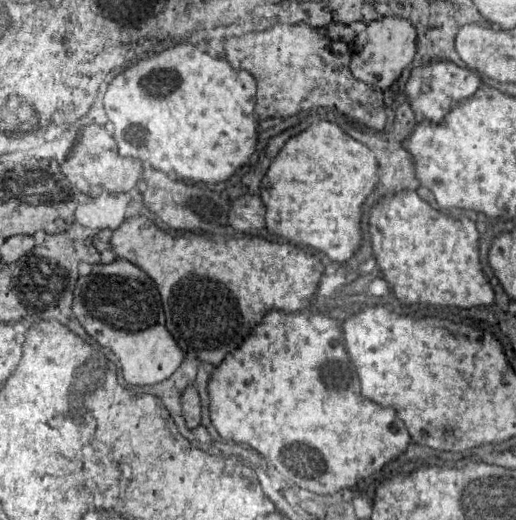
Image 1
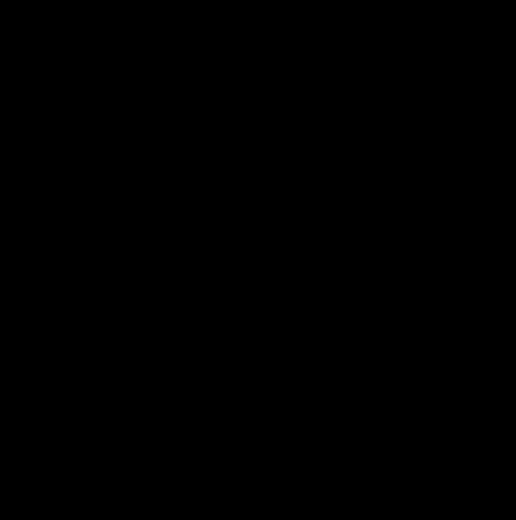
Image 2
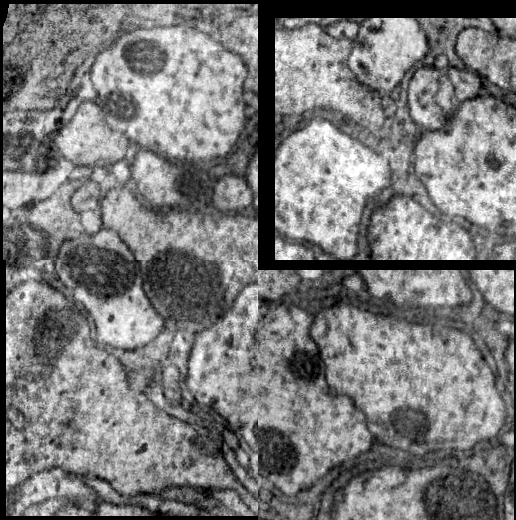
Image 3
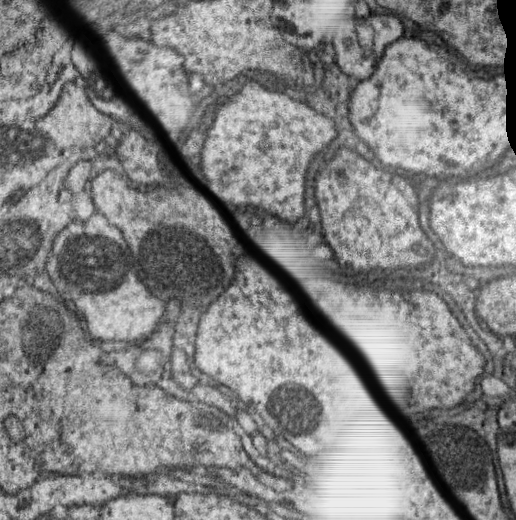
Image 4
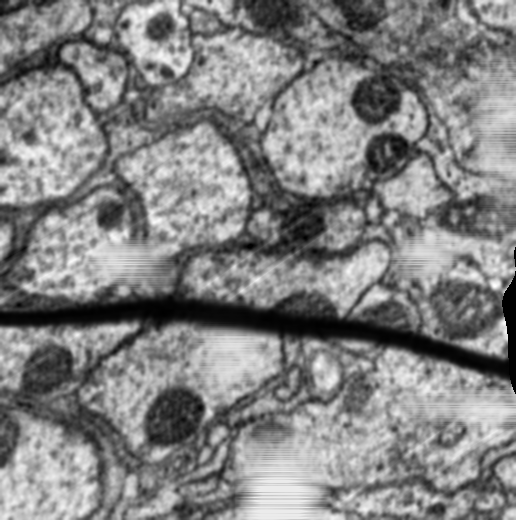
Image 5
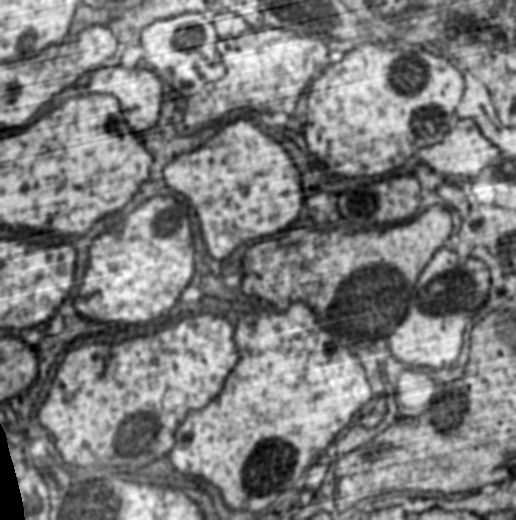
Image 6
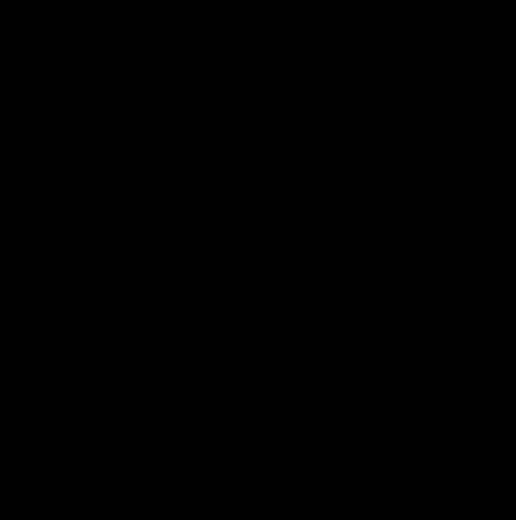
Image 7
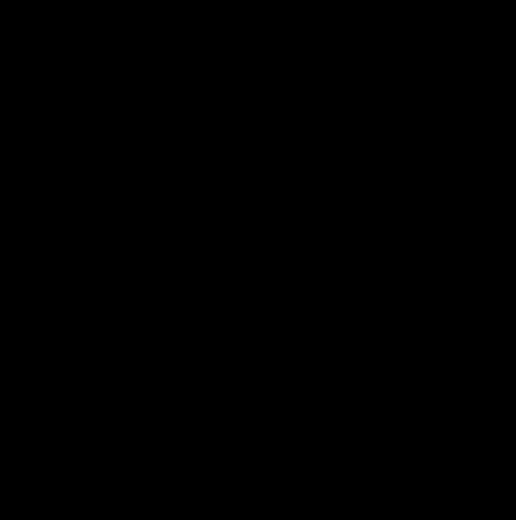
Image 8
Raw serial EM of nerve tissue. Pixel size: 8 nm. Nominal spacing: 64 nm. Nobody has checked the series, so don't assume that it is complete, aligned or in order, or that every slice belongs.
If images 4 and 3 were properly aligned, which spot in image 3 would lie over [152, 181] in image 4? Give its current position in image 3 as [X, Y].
[169, 205]

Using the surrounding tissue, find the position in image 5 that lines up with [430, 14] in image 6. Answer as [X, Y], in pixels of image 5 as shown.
[405, 42]

